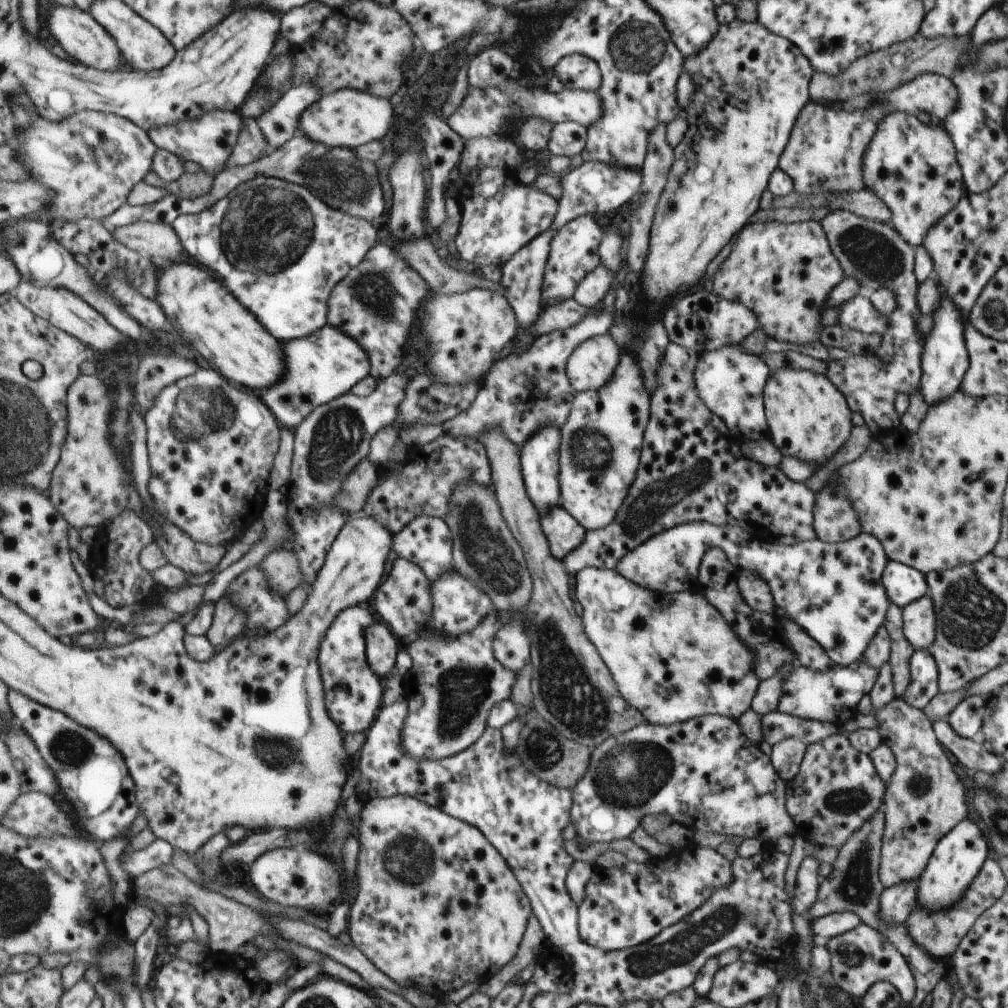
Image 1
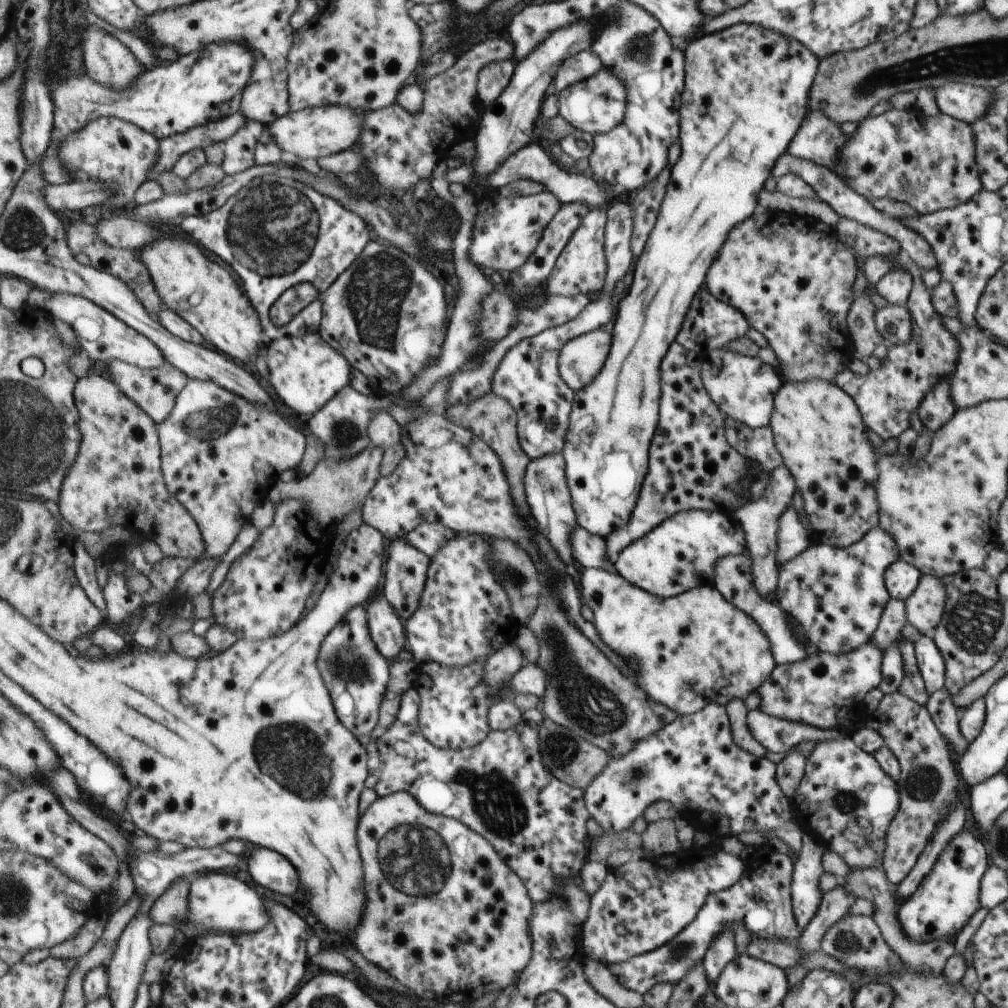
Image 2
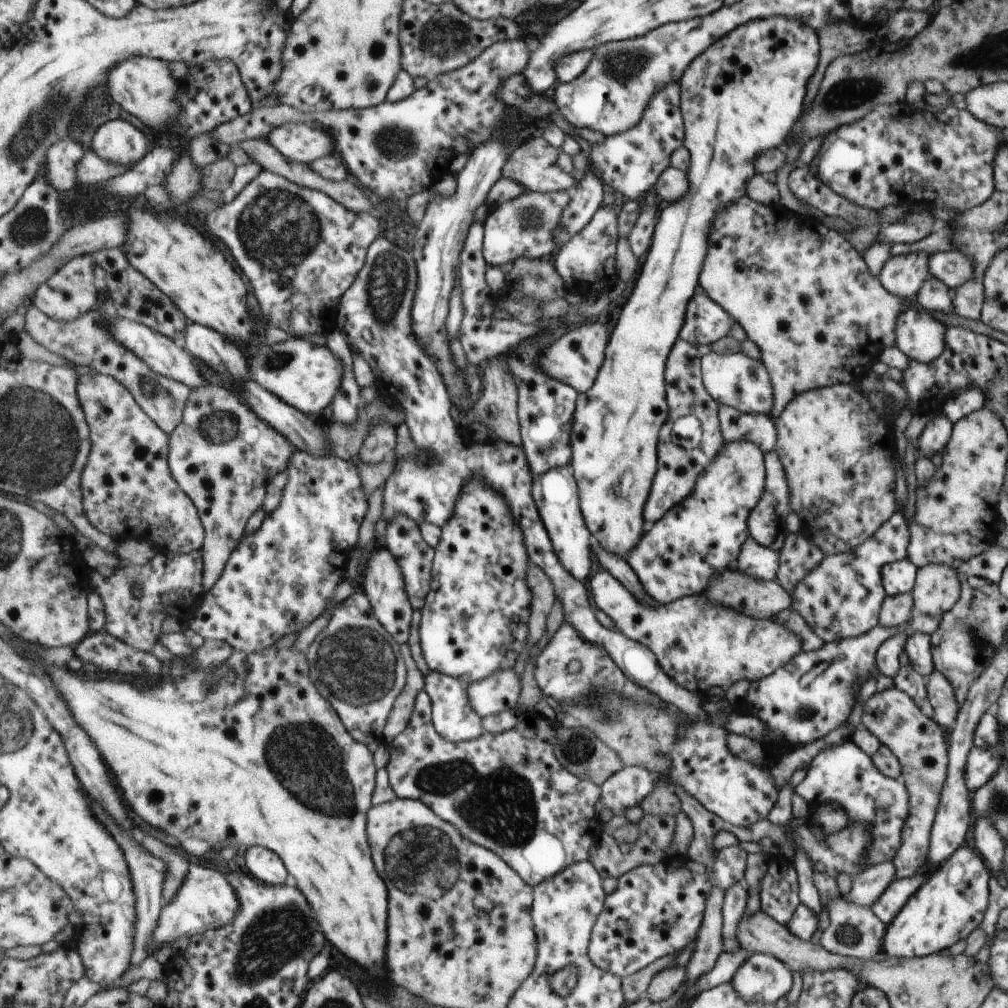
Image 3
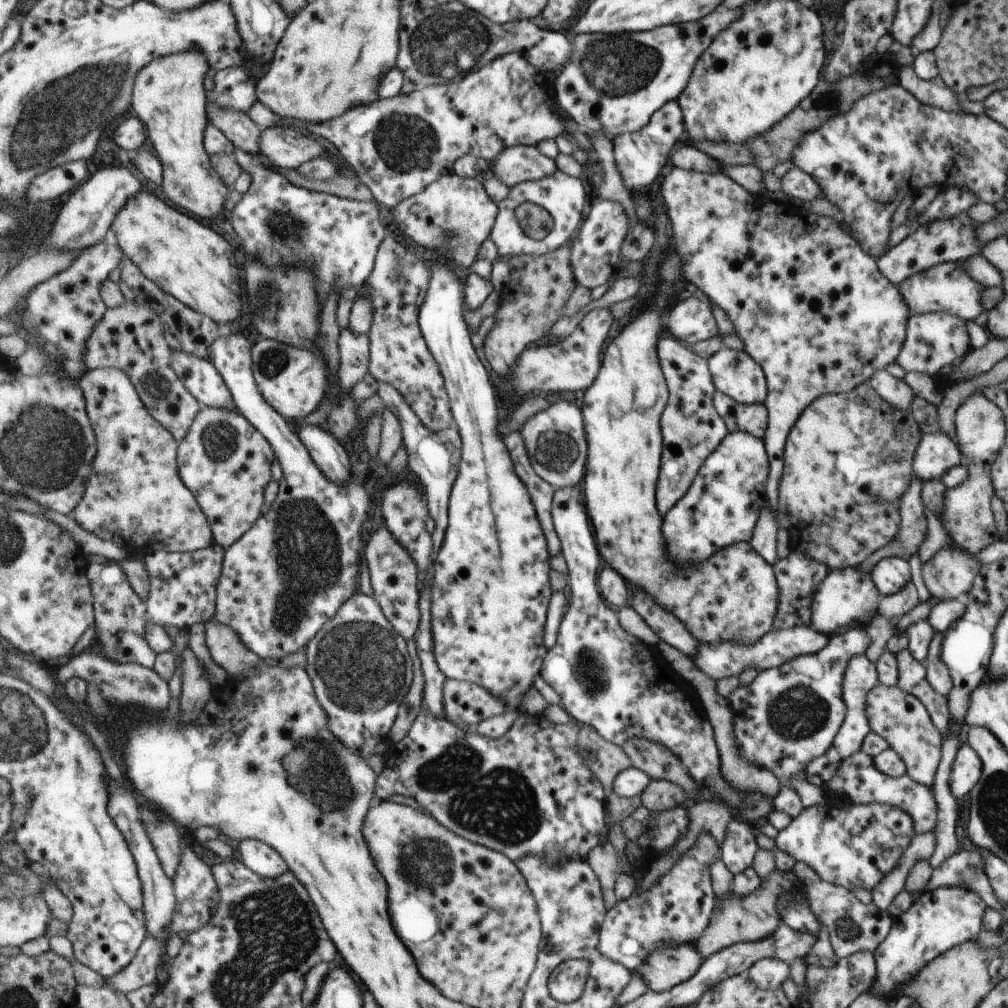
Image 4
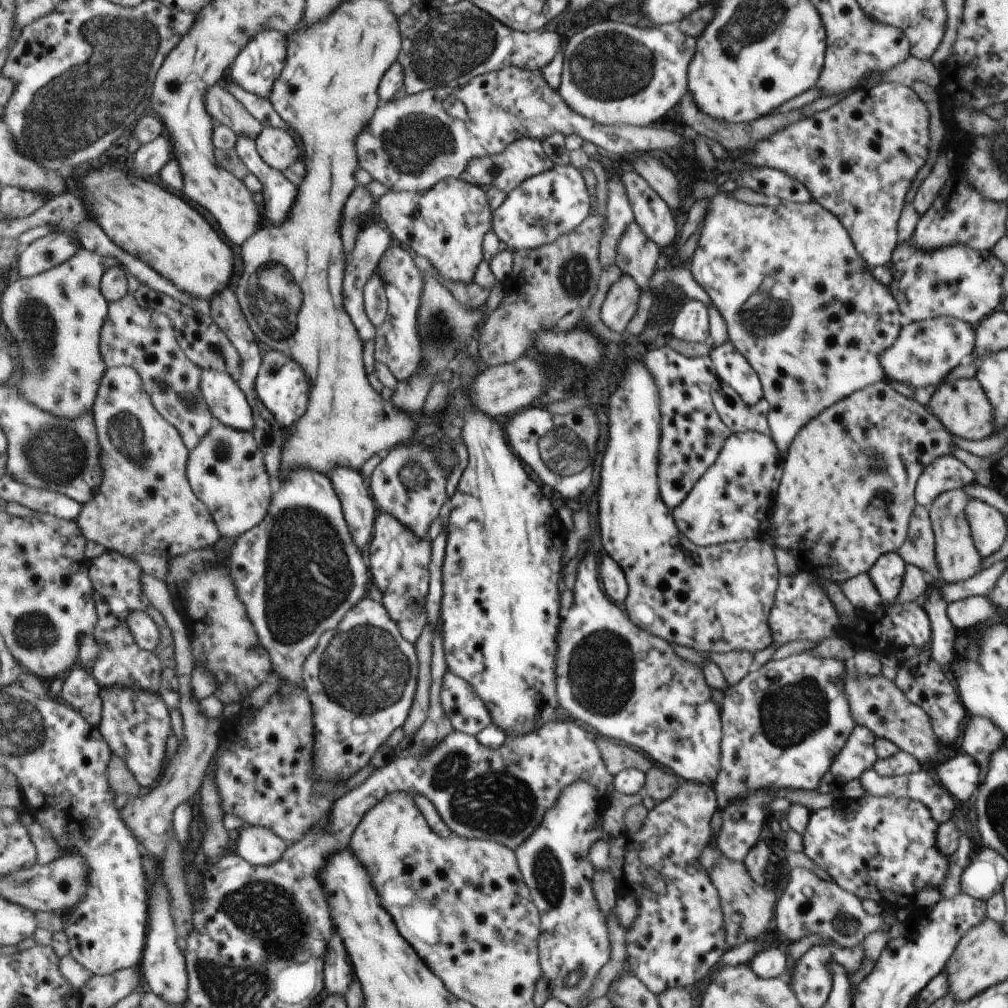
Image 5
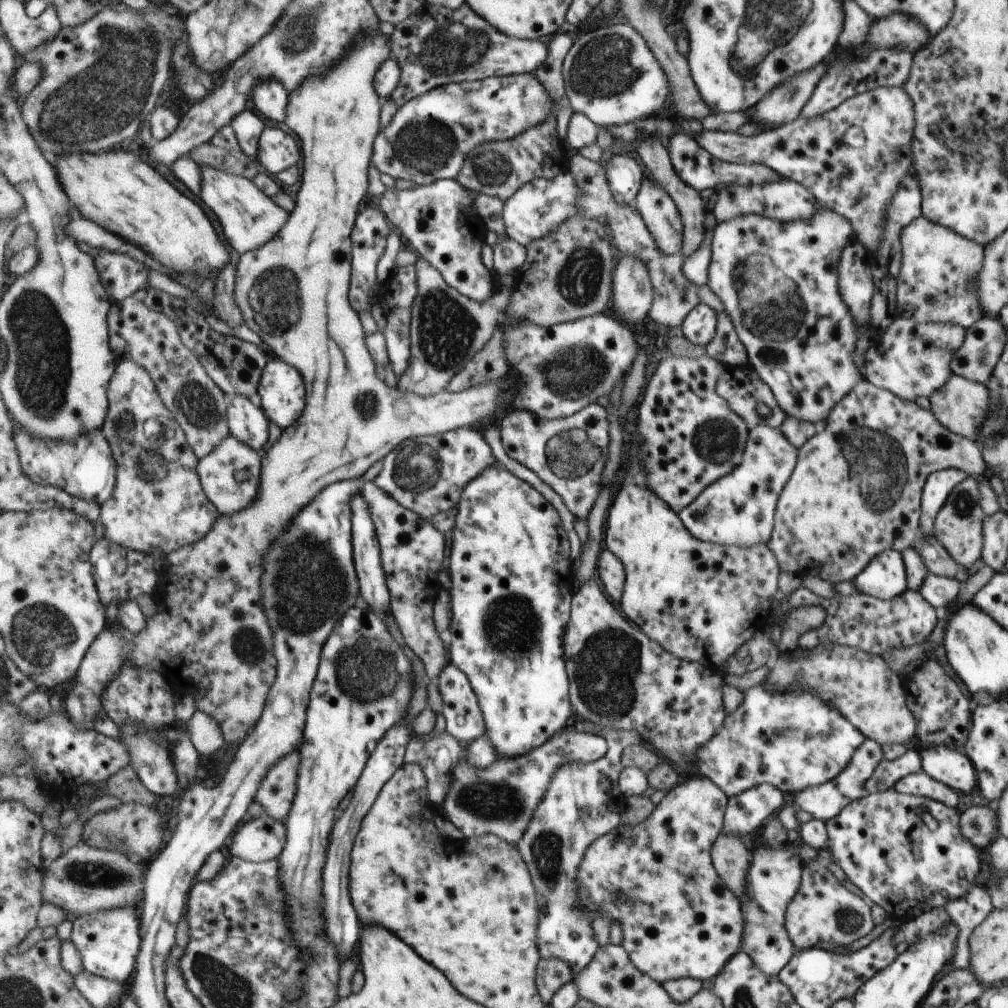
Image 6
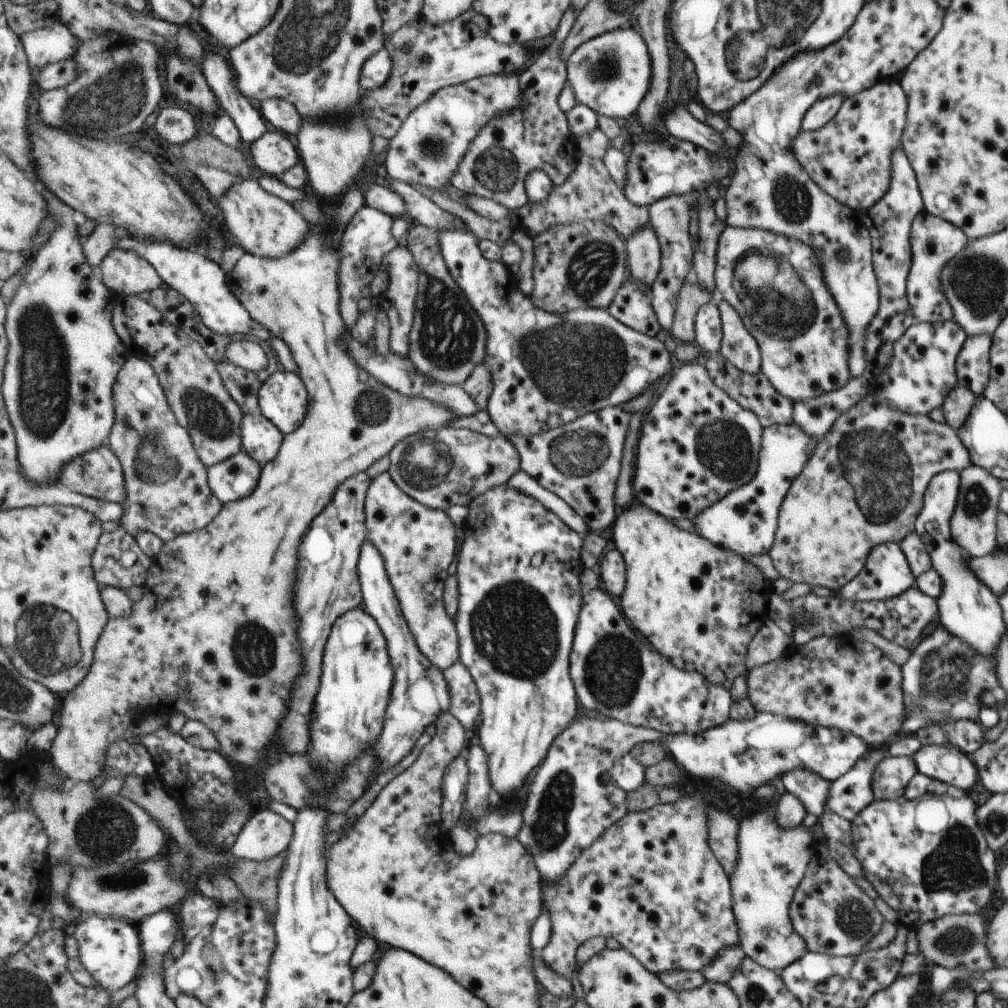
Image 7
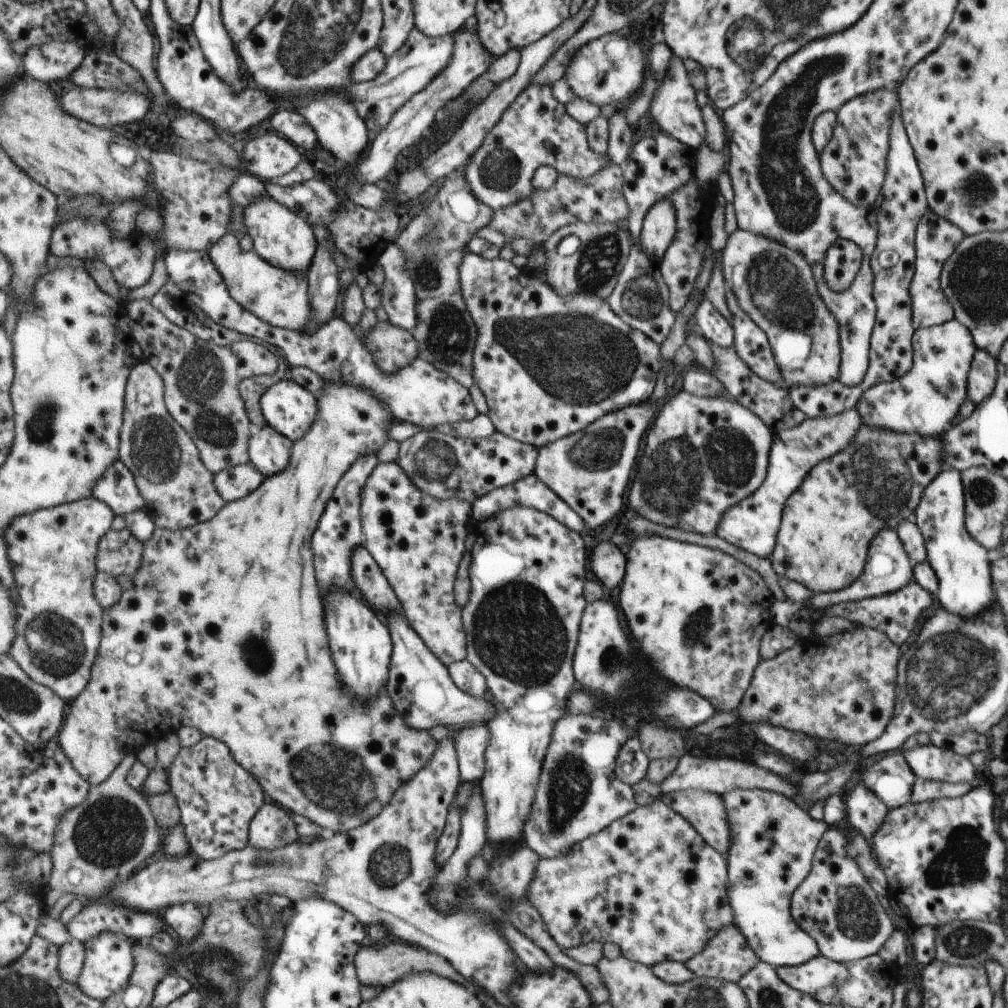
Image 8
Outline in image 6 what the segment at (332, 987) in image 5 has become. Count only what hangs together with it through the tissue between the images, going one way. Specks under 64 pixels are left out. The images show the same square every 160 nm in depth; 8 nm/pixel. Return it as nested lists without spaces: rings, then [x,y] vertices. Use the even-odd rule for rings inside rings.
[[[403,718],[403,720],[395,723],[386,736],[378,742],[378,748],[375,749],[375,752],[370,756],[370,760],[367,761],[366,769],[358,780],[357,786],[353,789],[350,803],[337,818],[330,838],[329,854],[324,870],[322,907],[324,908],[324,915],[328,924],[328,937],[336,942],[342,962],[349,958],[351,948],[360,941],[362,937],[361,928],[363,928],[363,924],[361,924],[362,920],[353,906],[349,890],[350,866],[354,842],[361,830],[363,819],[374,808],[375,801],[378,800],[387,782],[407,763],[405,754],[407,754],[408,746],[415,734],[417,733],[414,731],[413,722],[411,727],[409,727],[409,722]]]

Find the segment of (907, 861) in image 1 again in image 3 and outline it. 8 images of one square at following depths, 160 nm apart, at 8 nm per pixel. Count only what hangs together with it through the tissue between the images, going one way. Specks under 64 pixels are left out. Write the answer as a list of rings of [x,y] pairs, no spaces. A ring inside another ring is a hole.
[[[895,688],[875,691],[862,706],[860,723],[875,735],[881,745],[888,747],[898,759],[902,769],[902,782],[909,790],[909,810],[907,822],[903,828],[903,842],[894,854],[892,863],[897,879],[915,876],[926,866],[929,840],[933,822],[937,817],[938,802],[941,800],[945,766],[945,740],[943,732],[935,722],[914,702],[910,695]]]

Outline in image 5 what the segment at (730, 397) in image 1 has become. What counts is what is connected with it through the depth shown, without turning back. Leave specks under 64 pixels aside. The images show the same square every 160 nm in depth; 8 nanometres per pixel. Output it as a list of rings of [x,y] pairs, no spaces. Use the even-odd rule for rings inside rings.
[[[723,343],[710,350],[717,381],[730,386],[746,405],[755,405],[764,397],[758,373],[732,343]]]

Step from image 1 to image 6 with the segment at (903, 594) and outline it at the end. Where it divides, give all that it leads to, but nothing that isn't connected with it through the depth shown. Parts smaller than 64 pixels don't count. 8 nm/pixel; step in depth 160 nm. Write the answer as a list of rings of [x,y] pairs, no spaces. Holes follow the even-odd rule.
[[[895,549],[877,553],[852,583],[859,593],[871,598],[888,601],[897,597],[907,589],[901,553]]]

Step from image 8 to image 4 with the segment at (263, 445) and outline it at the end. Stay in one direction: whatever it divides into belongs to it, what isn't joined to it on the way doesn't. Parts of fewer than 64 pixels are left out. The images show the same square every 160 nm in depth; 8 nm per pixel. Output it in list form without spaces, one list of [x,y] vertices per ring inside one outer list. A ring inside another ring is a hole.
[[[172,348],[172,365],[184,385],[203,406],[239,412],[231,389],[211,360]]]

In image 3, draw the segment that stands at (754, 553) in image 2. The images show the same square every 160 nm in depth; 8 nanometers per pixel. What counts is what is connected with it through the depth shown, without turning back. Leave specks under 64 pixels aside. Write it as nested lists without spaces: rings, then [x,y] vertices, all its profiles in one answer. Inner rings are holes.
[[[775,450],[766,452],[765,492],[748,518],[749,536],[778,552],[786,538],[786,516],[790,512],[785,468]]]

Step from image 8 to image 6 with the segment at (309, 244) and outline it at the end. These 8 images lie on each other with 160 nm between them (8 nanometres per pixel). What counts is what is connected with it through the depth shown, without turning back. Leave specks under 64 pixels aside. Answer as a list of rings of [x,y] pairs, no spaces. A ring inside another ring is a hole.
[[[203,167],[203,188],[199,197],[219,218],[224,236],[239,255],[253,253],[267,245],[283,230],[289,212],[251,179],[232,175],[223,168]]]

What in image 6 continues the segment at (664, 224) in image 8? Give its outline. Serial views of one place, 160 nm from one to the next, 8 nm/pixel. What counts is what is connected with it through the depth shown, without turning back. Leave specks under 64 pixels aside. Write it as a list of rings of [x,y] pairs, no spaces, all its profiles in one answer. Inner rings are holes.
[[[619,254],[614,270],[612,312],[628,324],[638,324],[648,314],[654,293],[645,263],[633,255]]]

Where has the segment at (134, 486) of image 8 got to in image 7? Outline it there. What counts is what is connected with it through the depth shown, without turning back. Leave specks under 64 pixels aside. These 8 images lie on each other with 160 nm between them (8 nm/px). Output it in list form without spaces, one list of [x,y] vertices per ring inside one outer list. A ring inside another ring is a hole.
[[[109,446],[92,450],[70,462],[62,471],[59,484],[69,487],[73,492],[112,503],[123,504],[128,495],[122,462]]]

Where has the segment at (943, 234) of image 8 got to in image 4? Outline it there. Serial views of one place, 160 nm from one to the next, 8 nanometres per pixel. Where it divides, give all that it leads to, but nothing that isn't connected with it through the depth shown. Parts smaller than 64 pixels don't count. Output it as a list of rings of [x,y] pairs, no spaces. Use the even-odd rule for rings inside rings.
[[[962,260],[930,266],[929,269],[911,274],[907,280],[897,286],[909,307],[910,317],[941,311],[942,313],[957,315],[964,321],[980,319],[984,310],[981,298],[985,288],[987,287],[968,275],[966,264]]]

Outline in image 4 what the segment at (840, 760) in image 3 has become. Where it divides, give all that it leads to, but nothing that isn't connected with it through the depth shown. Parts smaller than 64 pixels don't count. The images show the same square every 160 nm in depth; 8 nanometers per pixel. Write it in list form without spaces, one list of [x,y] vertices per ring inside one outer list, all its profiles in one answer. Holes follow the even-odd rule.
[[[859,751],[840,763],[840,768],[825,784],[823,790],[828,797],[835,790],[842,790],[844,798],[856,805],[866,805],[869,803],[883,803],[893,805],[903,809],[914,820],[914,834],[926,833],[933,830],[936,825],[936,814],[939,808],[932,793],[932,788],[923,783],[915,782],[909,776],[901,775],[891,777],[883,774],[874,766],[874,761],[870,755]]]

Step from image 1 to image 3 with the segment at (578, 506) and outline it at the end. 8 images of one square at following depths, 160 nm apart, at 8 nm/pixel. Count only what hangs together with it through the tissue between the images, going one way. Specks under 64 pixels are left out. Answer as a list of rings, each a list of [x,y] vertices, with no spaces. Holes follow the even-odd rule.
[[[784,16],[758,18],[747,21],[709,45],[694,58],[678,82],[682,86],[682,117],[686,128],[683,146],[691,154],[691,170],[687,170],[687,176],[691,174],[691,194],[659,214],[633,294],[621,308],[619,320],[611,330],[607,362],[603,362],[595,386],[587,390],[587,394],[579,393],[572,430],[571,466],[579,485],[586,526],[597,546],[620,559],[625,559],[645,534],[643,505],[657,468],[659,428],[668,413],[663,366],[673,342],[678,340],[683,312],[686,312],[690,298],[699,290],[698,274],[706,258],[707,228],[715,212],[745,194],[745,184],[755,174],[751,160],[762,150],[779,148],[789,136],[803,110],[806,84],[818,63],[819,49],[818,35],[805,23]]]

